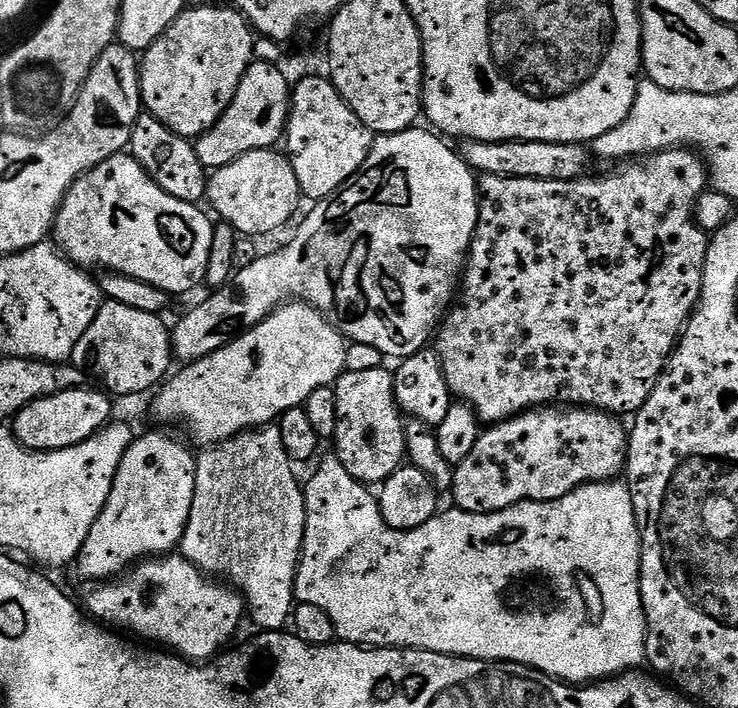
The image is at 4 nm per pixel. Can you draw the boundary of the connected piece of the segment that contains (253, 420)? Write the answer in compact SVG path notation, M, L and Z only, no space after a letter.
M303 302L282 304L261 324L241 332L229 344L214 350L214 354L185 363L181 367L184 369L155 393L152 412L164 424L185 424L200 446L220 444L242 432L279 421L286 410L304 406L319 387L333 387L346 371L347 349L344 335L317 308Z

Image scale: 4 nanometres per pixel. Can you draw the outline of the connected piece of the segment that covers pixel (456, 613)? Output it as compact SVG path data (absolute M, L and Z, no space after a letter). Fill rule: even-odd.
M334 454L328 457L316 468L316 473L309 478L308 484L303 485L304 489L304 509L306 510L306 526L304 527L304 544L300 548L300 562L296 566L296 600L302 604L318 606L327 616L328 621L334 626L336 640L345 644L359 644L369 648L416 648L420 652L437 652L443 656L462 656L469 660L494 660L505 664L525 664L527 668L536 668L539 672L545 672L548 676L554 676L557 680L563 680L573 686L583 686L589 682L599 682L614 676L619 676L621 672L631 672L639 669L645 663L644 639L648 633L646 618L644 617L644 607L640 597L640 531L636 525L636 515L634 514L634 502L628 489L627 483L615 480L597 480L594 484L583 484L580 488L575 488L570 494L566 494L557 500L523 500L520 504L510 506L501 512L487 512L486 514L474 514L473 512L463 512L461 508L449 507L449 512L444 510L437 511L426 523L417 528L411 528L403 532L397 528L391 528L382 518L379 499L372 496L367 487L361 484L349 474L342 466L342 462Z

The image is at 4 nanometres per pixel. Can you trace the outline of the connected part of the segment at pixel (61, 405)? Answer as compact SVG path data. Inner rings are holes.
M81 386L53 396L43 396L17 412L10 427L16 433L20 445L30 449L31 452L66 450L70 446L78 446L78 442L86 442L86 438L99 432L113 419L113 397L99 387L96 387L97 389L88 387Z

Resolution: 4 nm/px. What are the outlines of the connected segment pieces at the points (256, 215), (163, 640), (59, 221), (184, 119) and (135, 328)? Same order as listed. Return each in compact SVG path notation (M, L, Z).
M276 148L250 150L242 154L230 166L215 169L208 178L207 203L212 203L211 211L220 215L223 223L230 225L241 237L261 238L276 232L296 212L302 201L302 193L298 186L298 174L294 174L294 166L288 161L287 155Z
M165 554L135 565L127 574L111 582L93 583L89 587L92 589L84 596L83 607L87 615L95 618L101 625L111 626L116 630L125 628L144 640L157 640L160 643L157 645L167 646L175 655L182 656L189 662L207 662L213 659L225 647L223 644L239 630L240 623L244 620L244 612L246 616L246 601L237 589L224 582L211 584L207 579L211 580L197 564L185 560L183 555Z
M111 156L78 178L66 194L56 215L54 243L82 269L104 268L100 270L181 294L205 283L214 224L202 209L166 194L135 156Z
M189 7L139 61L140 99L147 115L185 138L209 132L230 106L248 65L253 63L253 43L253 29L235 7Z
M108 300L100 305L82 342L74 346L71 363L81 370L87 369L88 360L96 364L99 383L117 397L151 393L169 375L168 367L174 364L170 328L162 321L160 316L146 314L146 310L133 310L131 306L122 306L122 302Z

